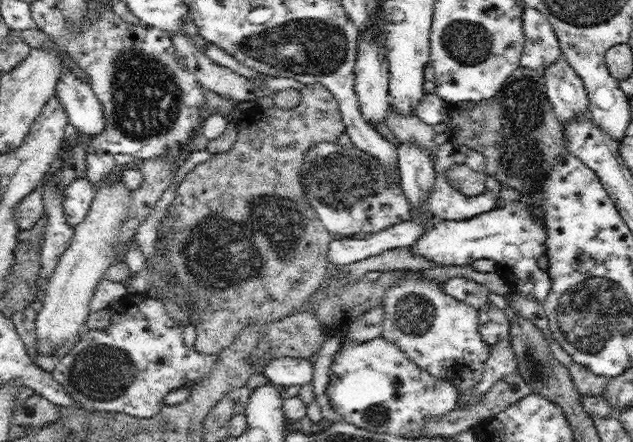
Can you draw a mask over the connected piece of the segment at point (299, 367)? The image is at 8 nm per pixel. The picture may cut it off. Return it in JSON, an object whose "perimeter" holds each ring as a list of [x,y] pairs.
{"perimeter":[[[271,358],[263,368],[263,374],[279,387],[302,387],[313,380],[313,362],[313,359],[305,358]]]}

